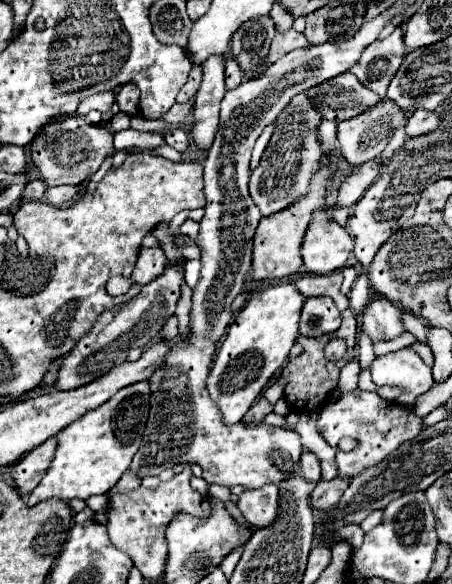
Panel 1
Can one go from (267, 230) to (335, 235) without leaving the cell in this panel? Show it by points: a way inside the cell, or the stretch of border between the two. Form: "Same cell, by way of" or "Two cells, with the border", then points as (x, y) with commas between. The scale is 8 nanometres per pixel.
Two cells, with the border (303, 271), (301, 246), (306, 229), (310, 224), (312, 213), (316, 209), (325, 208)

